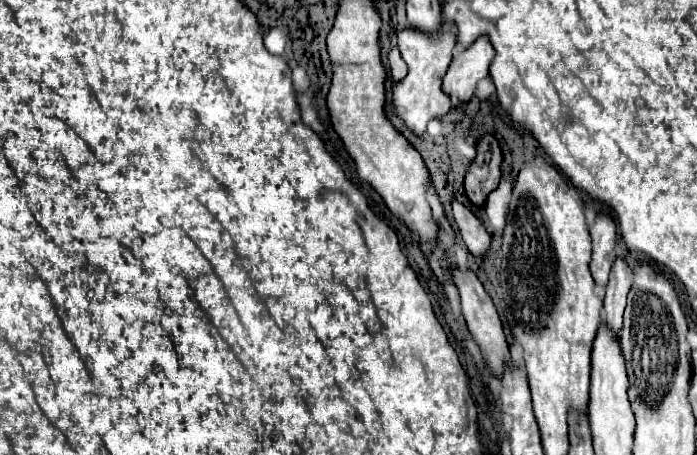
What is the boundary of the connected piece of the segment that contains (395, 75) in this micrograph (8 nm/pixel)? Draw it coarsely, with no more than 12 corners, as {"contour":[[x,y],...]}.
{"contour":[[394,47],[388,53],[388,65],[394,81],[406,77],[408,67]]}

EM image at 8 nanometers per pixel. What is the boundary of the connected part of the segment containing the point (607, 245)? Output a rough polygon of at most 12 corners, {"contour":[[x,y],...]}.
{"contour":[[598,215],[590,227],[592,277],[606,287],[616,261],[616,225]]}

